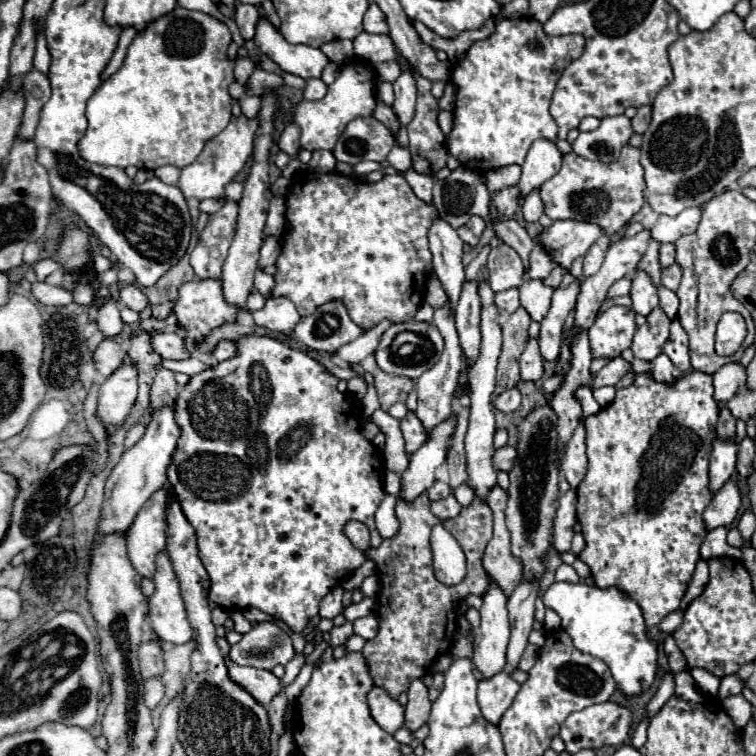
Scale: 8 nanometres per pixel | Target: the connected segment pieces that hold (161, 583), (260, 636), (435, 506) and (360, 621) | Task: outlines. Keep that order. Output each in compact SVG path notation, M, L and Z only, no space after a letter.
M165 552L157 554L155 564L157 574L153 576L155 592L149 598L149 624L161 642L185 644L193 640L193 628L185 614L177 576Z
M259 622L229 650L231 662L265 670L273 670L277 664L285 666L293 656L291 636L273 622Z
M447 496L443 500L437 500L437 502L431 502L431 512L441 518L441 520L447 520L447 518L455 518L461 510L461 504L455 500L455 496Z
M369 614L369 616L357 618L357 620L353 622L353 628L355 628L355 634L357 634L357 636L361 636L361 638L365 638L365 640L371 640L371 638L377 634L379 624L377 624L377 618L375 618L373 614Z

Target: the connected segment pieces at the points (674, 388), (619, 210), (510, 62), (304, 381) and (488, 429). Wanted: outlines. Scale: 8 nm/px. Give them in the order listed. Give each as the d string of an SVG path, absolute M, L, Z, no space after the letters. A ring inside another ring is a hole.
M691 370L687 374L681 374L673 382L657 382L649 372L635 374L635 380L633 380L631 386L619 388L611 404L603 406L597 414L593 414L585 420L589 468L587 468L587 474L585 474L583 482L577 488L577 520L579 520L581 532L585 536L585 548L579 554L579 560L583 560L591 568L591 576L593 576L593 580L599 588L617 586L617 588L625 590L633 600L637 600L637 604L643 610L647 632L653 630L665 616L669 616L671 612L675 612L679 608L681 598L687 590L687 584L693 576L695 562L701 558L699 548L701 548L701 544L707 536L707 532L703 528L701 514L703 514L705 506L711 502L711 492L707 488L707 482L709 482L709 454L711 454L713 442L717 438L717 434L715 434L717 416L719 416L719 406L713 398L713 376L705 374L705 372Z
M625 144L619 160L605 164L599 160L587 160L569 152L563 156L561 170L541 186L541 200L545 214L551 220L579 220L597 224L607 236L617 234L645 204L643 190L643 166L639 164L639 148Z
M505 18L495 22L495 32L471 46L471 50L465 52L465 58L453 66L451 80L457 88L457 100L455 100L455 110L453 110L453 130L449 134L449 154L453 154L461 166L469 170L495 170L503 168L509 164L523 164L525 156L535 140L557 140L557 124L553 116L549 114L549 104L553 96L553 88L557 80L561 78L563 70L577 58L581 56L585 46L585 38L577 34L569 36L547 36L543 32L541 22L535 18ZM531 42L537 42L533 46Z
M243 336L237 344L237 354L229 360L217 362L215 366L195 374L189 378L189 382L183 386L179 396L175 398L175 422L179 426L179 440L177 448L173 452L171 464L167 468L167 480L177 494L177 500L187 516L187 520L193 524L195 534L197 534L197 544L199 544L199 558L211 578L211 590L209 590L209 600L215 602L217 606L223 606L227 610L245 610L249 606L259 608L267 614L273 614L281 618L293 632L303 632L307 622L317 616L319 604L323 596L337 584L341 584L345 578L349 578L363 562L365 554L357 550L349 538L343 534L343 524L347 520L361 520L367 524L371 530L371 546L381 544L381 536L375 528L373 516L375 510L379 508L381 500L385 498L385 490L381 484L381 458L377 448L363 436L363 416L359 410L359 400L341 394L337 390L339 378L333 376L319 360L311 358L309 354L301 350L293 350L285 346L283 342L269 338L269 336Z
M483 270L483 278L479 284L479 294L481 294L481 354L477 358L477 362L471 366L467 378L467 390L469 390L469 398L471 398L471 418L469 418L469 430L465 436L465 450L467 450L467 470L469 470L469 484L475 488L475 494L479 498L485 498L487 492L497 484L497 472L491 466L491 456L493 456L493 434L495 434L495 418L491 412L491 394L495 388L495 366L497 366L497 358L501 354L501 328L495 324L495 304L493 304L493 290L489 288L487 282L487 270Z

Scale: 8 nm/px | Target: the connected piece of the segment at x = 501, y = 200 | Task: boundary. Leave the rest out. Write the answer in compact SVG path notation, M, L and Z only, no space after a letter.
M511 186L511 188L495 192L493 194L493 204L503 218L509 218L517 210L517 198L519 198L519 190L517 190L517 186Z

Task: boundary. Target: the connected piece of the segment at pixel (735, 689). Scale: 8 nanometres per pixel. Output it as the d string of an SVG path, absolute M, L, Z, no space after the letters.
M739 674L725 676L725 678L721 678L721 684L719 684L719 698L725 700L731 694L741 694L741 688L743 688L743 684L741 684Z

